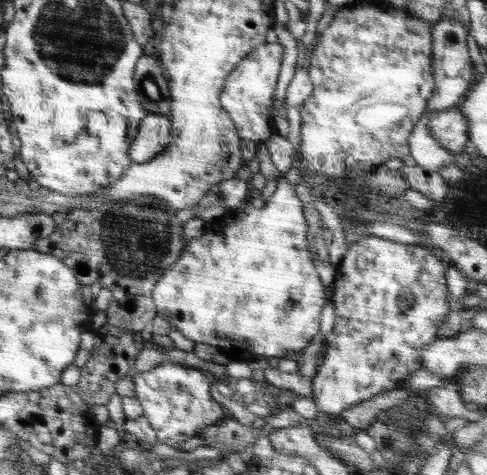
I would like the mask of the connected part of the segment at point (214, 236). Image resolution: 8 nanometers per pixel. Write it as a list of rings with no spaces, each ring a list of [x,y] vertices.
[[[284,176],[277,186],[264,208],[255,209],[246,201],[236,209],[238,216],[232,218],[232,226],[205,230],[200,238],[188,241],[184,252],[152,290],[157,316],[195,343],[222,347],[235,362],[247,361],[251,356],[298,358],[319,333],[326,288],[310,256],[303,203]]]

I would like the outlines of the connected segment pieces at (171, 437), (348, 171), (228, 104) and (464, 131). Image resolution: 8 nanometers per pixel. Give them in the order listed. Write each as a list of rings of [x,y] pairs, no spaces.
[[[164,360],[151,370],[133,376],[135,397],[143,408],[143,416],[156,431],[160,443],[178,449],[183,442],[196,436],[198,430],[216,424],[225,418],[226,408],[210,395],[213,379],[199,369],[179,365],[172,360]]]
[[[388,3],[388,6],[382,6],[380,10],[378,10],[376,6],[354,6],[354,8],[344,6],[336,11],[336,15],[332,17],[332,21],[330,21],[328,27],[326,27],[321,33],[317,35],[316,41],[304,57],[304,66],[307,67],[307,72],[313,84],[313,91],[310,93],[310,96],[308,96],[308,98],[304,101],[304,104],[302,104],[302,106],[300,106],[299,108],[299,113],[301,116],[301,142],[298,150],[299,154],[301,154],[302,157],[296,158],[302,158],[303,179],[305,179],[305,175],[307,175],[308,173],[312,173],[312,171],[318,171],[318,173],[324,173],[324,175],[333,175],[337,178],[346,177],[346,175],[354,175],[360,178],[366,174],[369,174],[374,168],[378,167],[379,165],[384,165],[387,160],[390,160],[392,158],[404,160],[405,157],[409,156],[409,134],[411,130],[415,127],[415,124],[419,121],[419,117],[421,117],[425,112],[426,105],[428,104],[428,101],[432,96],[432,92],[434,92],[434,88],[436,88],[436,85],[434,85],[434,75],[432,75],[432,33],[430,32],[431,27],[432,26],[430,26],[430,23],[422,21],[420,17],[414,17],[414,15],[407,16],[404,10],[398,10],[398,7],[390,6],[390,3]]]
[[[278,41],[263,44],[261,47],[254,48],[226,76],[226,82],[224,82],[224,88],[220,94],[220,102],[234,121],[234,127],[240,138],[249,138],[261,144],[268,141],[272,133],[276,133],[269,108],[274,105],[274,91],[276,91],[282,56],[284,56],[284,47]]]
[[[459,105],[432,114],[428,125],[432,137],[436,137],[452,154],[461,152],[468,144],[468,123]]]

